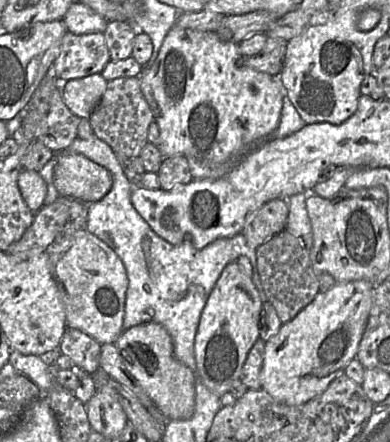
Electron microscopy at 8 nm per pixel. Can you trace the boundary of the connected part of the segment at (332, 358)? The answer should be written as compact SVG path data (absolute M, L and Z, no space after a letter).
M366 280L335 283L330 290L319 292L293 319L283 323L278 333L266 342L260 372L261 389L279 402L299 406L322 394L337 376L345 374L346 366L357 355L372 308L374 289Z

